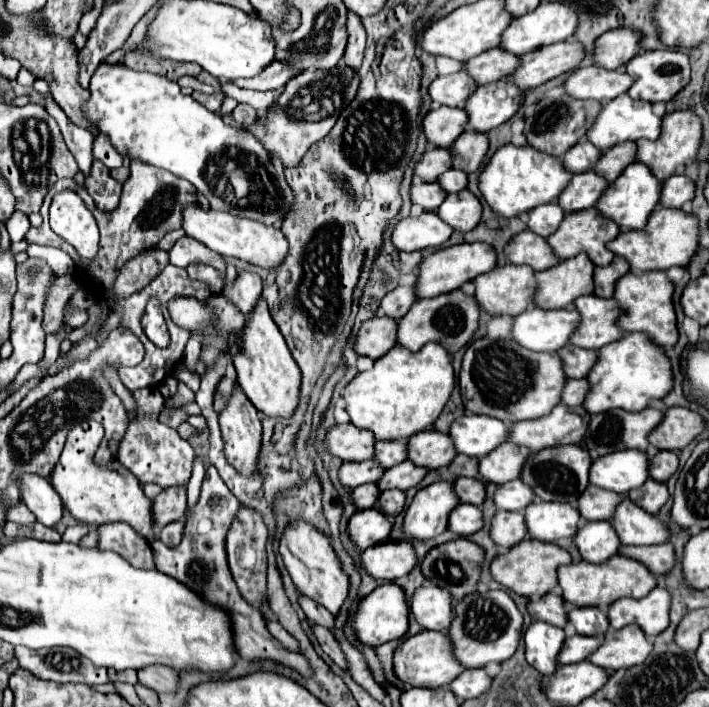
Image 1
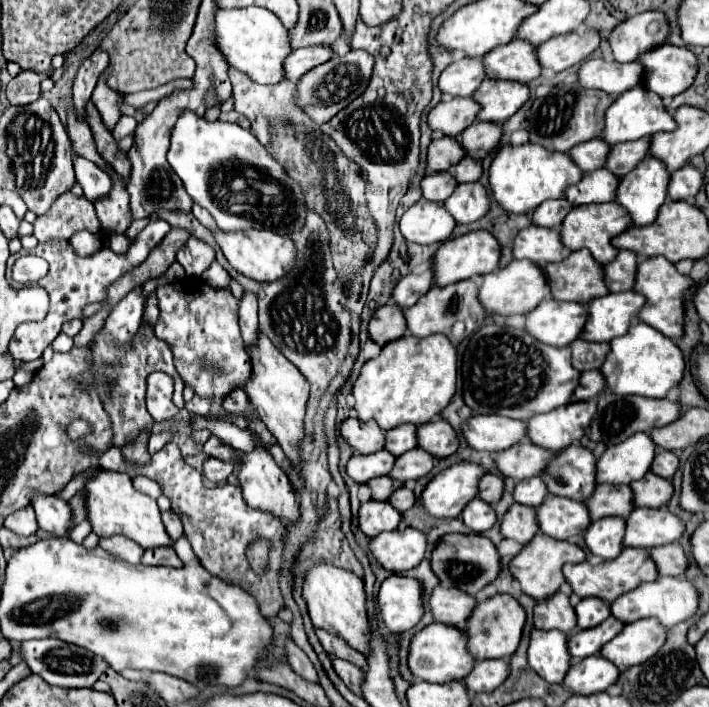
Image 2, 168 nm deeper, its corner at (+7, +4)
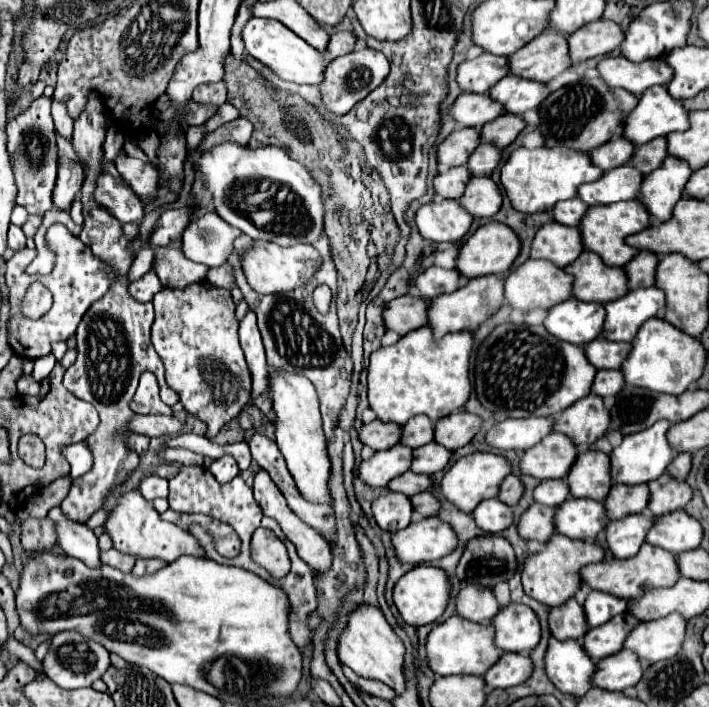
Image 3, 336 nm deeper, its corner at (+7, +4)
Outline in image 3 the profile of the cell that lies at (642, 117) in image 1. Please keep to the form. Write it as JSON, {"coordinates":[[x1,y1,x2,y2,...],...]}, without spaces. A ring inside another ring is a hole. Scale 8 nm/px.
{"coordinates":[[653,86,639,98,637,108,627,116,623,136,641,146,653,138,683,132,689,128,687,114,683,102,671,98,665,86]]}

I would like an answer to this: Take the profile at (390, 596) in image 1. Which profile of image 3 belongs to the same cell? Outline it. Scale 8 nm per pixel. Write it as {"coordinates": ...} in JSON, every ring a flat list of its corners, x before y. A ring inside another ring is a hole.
{"coordinates":[[419,564,413,570,409,570,395,586,393,590,393,600,395,606,399,608,403,620,407,624,413,626,423,626,429,622,435,622,447,608,449,598,451,598,451,580,449,574,437,566,427,566,427,564]]}

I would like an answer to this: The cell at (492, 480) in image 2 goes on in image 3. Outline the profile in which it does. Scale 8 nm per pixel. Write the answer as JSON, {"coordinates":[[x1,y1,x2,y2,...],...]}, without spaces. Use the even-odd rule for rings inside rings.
{"coordinates":[[509,474,509,476,505,478,505,482,501,484,499,500,501,500,501,502,505,502,505,504,509,504,509,506,517,506,519,498,523,496,523,490,525,490,525,486,523,486,521,478,519,478,519,476]]}

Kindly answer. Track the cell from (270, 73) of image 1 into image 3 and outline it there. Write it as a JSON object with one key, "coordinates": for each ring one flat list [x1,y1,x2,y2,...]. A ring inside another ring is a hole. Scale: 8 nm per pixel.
{"coordinates":[[333,32,331,40,329,40,329,46,327,46,327,52,323,54,325,62,331,62,339,56,345,56,345,54,353,52,355,42,357,42,355,32]]}

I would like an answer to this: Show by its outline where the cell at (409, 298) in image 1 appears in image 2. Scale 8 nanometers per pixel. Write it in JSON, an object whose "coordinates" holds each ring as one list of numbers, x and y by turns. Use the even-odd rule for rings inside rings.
{"coordinates":[[431,270,423,272,421,276,413,276,413,274,403,276,403,278,399,280,399,284,395,286,395,290,393,290,393,294,391,294,391,300,393,300,397,306,401,306,401,308,413,306,413,304,417,302,417,298,419,298,421,294,425,294,425,292,433,286,431,278,433,278,433,272,431,272]]}

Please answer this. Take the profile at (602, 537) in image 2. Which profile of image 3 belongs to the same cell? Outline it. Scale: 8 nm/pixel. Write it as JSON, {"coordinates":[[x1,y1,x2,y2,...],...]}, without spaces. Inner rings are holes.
{"coordinates":[[631,514,621,520,613,520,607,524,607,544,613,556,631,558,639,552,645,542,647,530,655,524,655,516,651,514]]}

